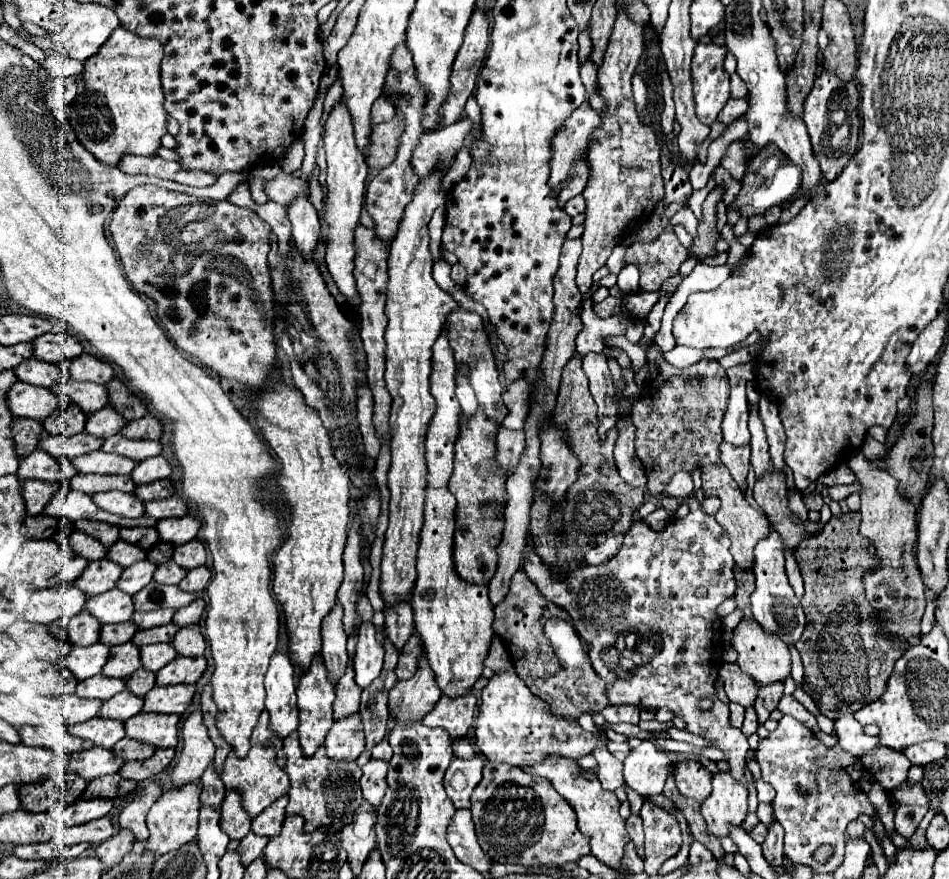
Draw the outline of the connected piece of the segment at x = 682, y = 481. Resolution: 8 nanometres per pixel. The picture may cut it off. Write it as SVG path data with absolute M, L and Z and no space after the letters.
M682 471L682 473L676 473L670 483L666 483L666 489L664 489L664 495L668 497L676 497L678 501L686 501L694 491L694 481L692 481L692 475Z

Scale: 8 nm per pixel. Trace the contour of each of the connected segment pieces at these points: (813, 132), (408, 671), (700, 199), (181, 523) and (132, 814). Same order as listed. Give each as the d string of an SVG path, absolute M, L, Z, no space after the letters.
M822 69L814 81L810 95L804 101L804 123L808 127L814 157L822 167L822 175L828 181L834 181L836 175L848 165L858 149L860 135L860 89L856 81L844 83L836 73Z
M412 635L410 641L402 647L400 657L398 657L398 665L394 669L398 679L408 679L408 677L414 675L414 671L416 671L416 657L420 655L420 649L422 649L420 637Z
M711 174L708 183L705 188L693 191L691 197L689 198L687 205L693 211L696 218L700 221L702 217L702 204L706 199L708 193L714 189L716 182L714 180L713 174Z
M174 517L174 519L160 519L156 529L160 541L170 545L184 545L198 535L198 521L192 517Z
M156 781L146 783L134 797L134 801L120 813L120 827L130 829L136 835L136 841L144 841L148 837L146 815L152 803L162 795L162 787Z

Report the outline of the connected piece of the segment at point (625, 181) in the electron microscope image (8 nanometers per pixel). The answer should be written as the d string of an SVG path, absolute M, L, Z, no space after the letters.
M626 7L618 9L618 17L614 21L614 33L610 35L608 49L604 55L604 63L598 69L598 85L602 87L602 97L606 101L606 117L602 117L602 127L594 131L590 139L590 151L588 151L588 161L590 161L590 179L584 189L584 199L586 199L586 221L584 221L584 233L580 237L582 241L582 255L578 261L578 271L576 271L576 285L582 293L588 293L592 287L592 275L606 263L610 257L612 249L620 245L624 239L634 235L650 217L652 209L656 203L664 199L664 179L662 179L662 165L660 165L660 141L654 133L654 129L646 123L640 121L640 115L634 109L634 99L632 99L632 75L638 67L640 55L644 51L644 29L646 25L638 25L630 21L630 15L626 13Z

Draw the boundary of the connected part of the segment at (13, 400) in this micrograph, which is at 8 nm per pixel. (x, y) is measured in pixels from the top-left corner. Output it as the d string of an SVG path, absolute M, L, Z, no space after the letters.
M16 381L8 393L8 405L14 417L46 419L54 409L62 409L70 403L68 397L58 397L52 391L36 385Z

